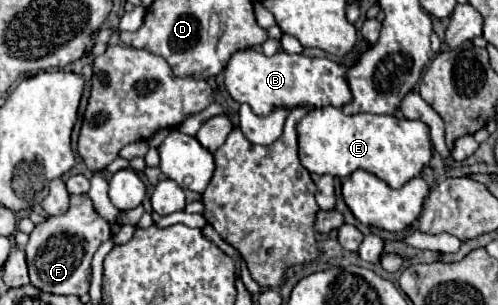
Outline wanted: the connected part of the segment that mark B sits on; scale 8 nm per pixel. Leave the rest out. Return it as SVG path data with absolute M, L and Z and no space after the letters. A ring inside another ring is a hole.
M239 50L233 52L223 70L223 82L231 98L239 104L249 104L257 116L267 116L273 108L295 108L295 106L313 106L321 108L327 104L343 106L351 102L351 90L345 80L347 68L327 60L311 58L299 54L277 52L275 56L265 56L257 50Z

